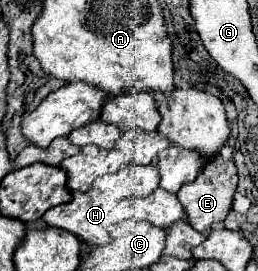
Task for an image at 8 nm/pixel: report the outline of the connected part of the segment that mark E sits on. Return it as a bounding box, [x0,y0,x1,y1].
[178,155,238,233]

